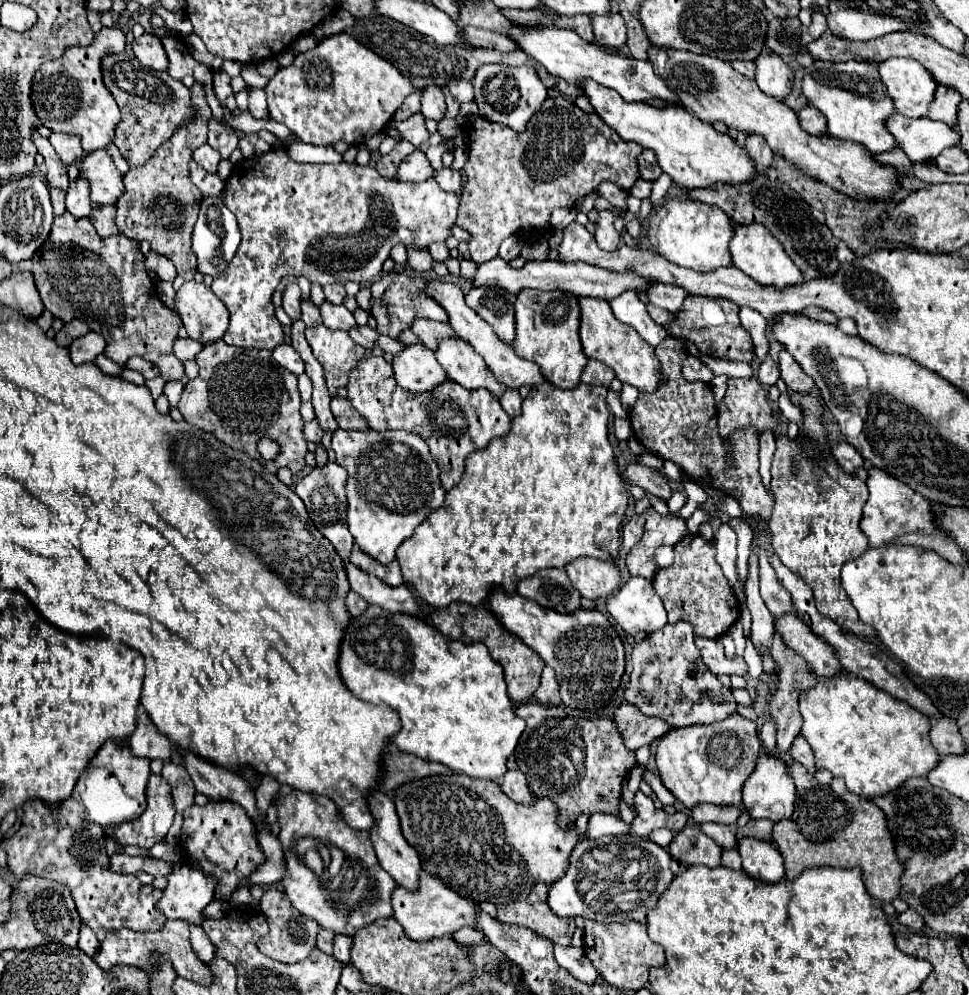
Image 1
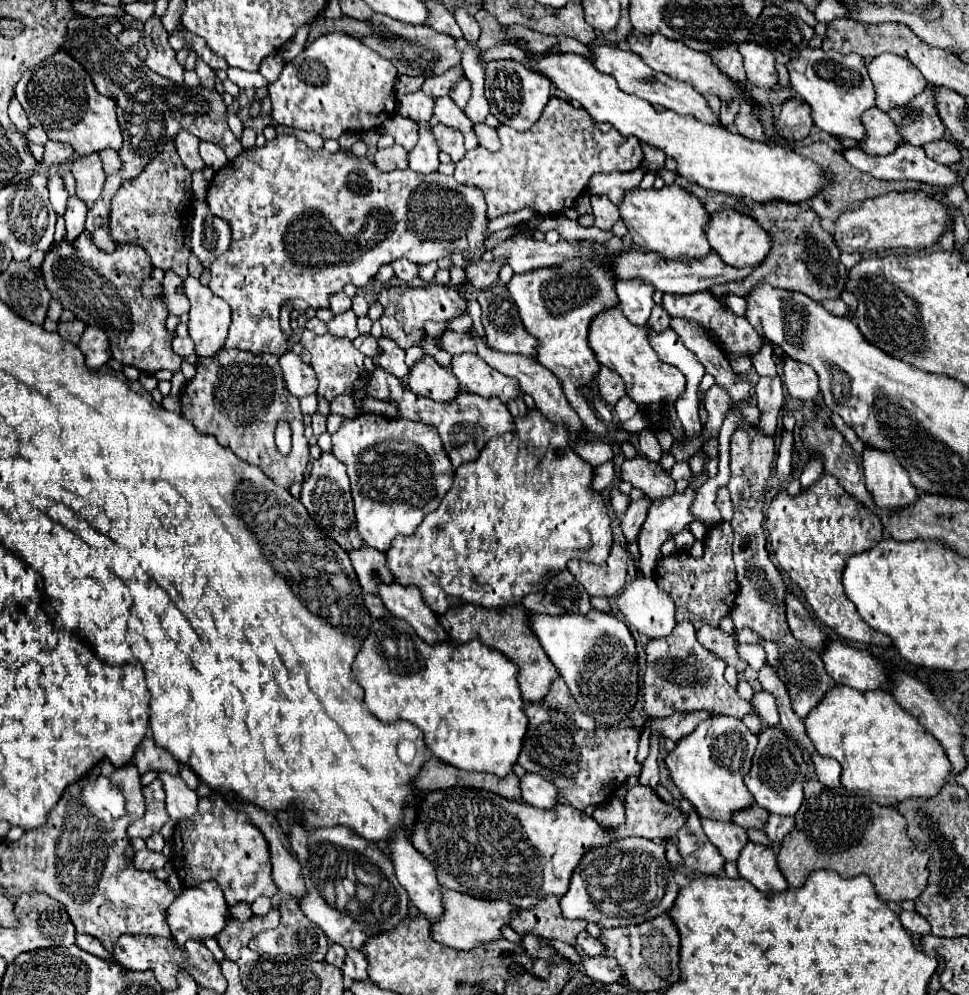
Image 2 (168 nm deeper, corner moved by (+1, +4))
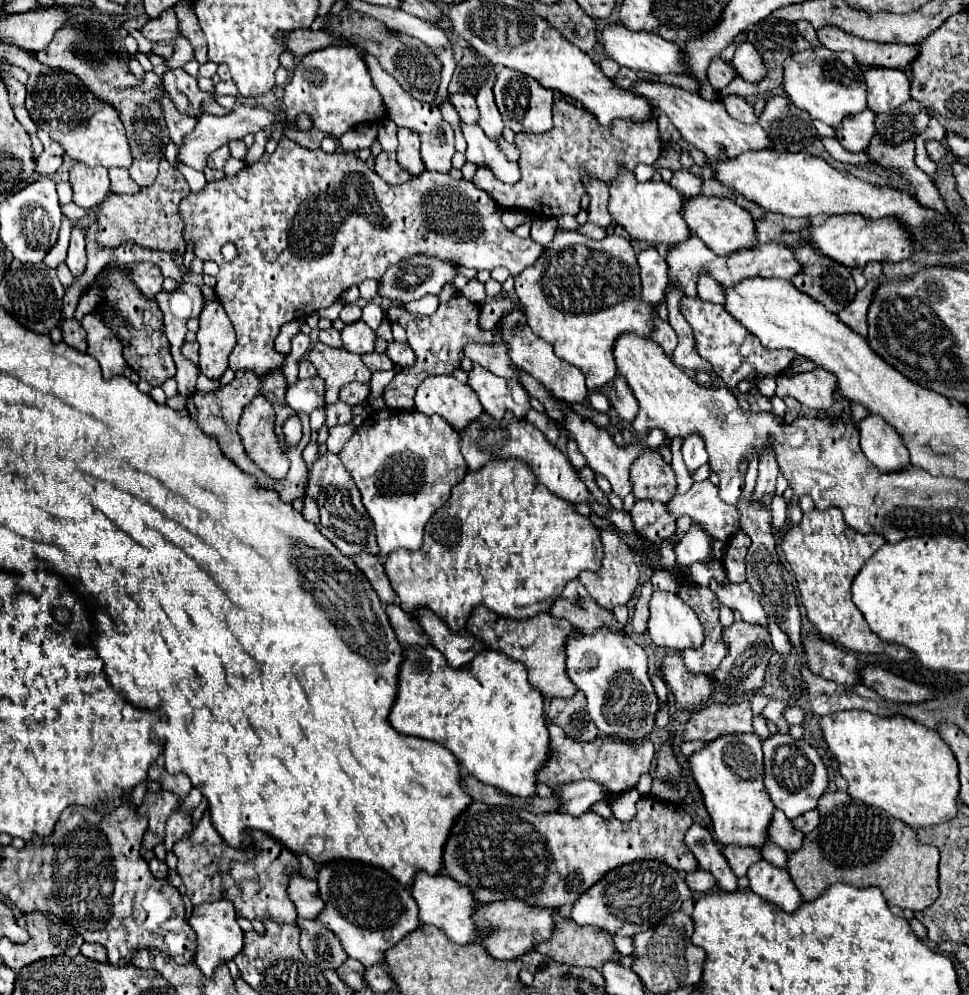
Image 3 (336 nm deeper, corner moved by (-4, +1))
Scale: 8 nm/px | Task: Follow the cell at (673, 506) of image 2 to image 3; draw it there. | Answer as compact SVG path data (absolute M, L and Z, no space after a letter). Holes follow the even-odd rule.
M710 480L694 482L686 494L674 496L668 510L674 516L688 514L692 522L706 526L706 530L710 530L710 534L722 542L728 542L730 534L740 530L740 514L736 506L726 504L718 494L718 486L714 486Z

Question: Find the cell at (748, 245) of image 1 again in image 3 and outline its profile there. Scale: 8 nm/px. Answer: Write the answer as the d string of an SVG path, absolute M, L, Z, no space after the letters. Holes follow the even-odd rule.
M694 196L684 200L682 204L682 218L686 220L688 228L704 240L716 254L732 254L734 250L742 250L742 246L756 244L756 230L752 216L740 208L730 198L716 198L716 196Z

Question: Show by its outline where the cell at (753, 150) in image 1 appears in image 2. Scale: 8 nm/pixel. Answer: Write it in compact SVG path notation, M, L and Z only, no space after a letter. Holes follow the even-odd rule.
M753 111L739 113L737 119L735 119L735 127L743 137L747 137L751 141L765 141L765 133L763 133L763 127L761 127L761 121L759 121L757 113L753 113Z

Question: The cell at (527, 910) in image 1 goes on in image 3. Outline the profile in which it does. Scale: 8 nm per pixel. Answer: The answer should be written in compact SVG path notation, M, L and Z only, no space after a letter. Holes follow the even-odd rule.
M558 918L558 930L554 930L554 938L550 942L538 944L536 950L540 954L544 954L560 964L568 964L568 966L588 966L588 968L602 970L604 962L610 962L610 960L620 962L612 936L606 930L594 928L594 926L580 926L580 924L572 922L570 918Z

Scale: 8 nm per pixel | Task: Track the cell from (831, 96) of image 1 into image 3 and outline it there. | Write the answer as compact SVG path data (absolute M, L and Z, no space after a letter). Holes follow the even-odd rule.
M810 48L792 54L784 60L784 80L782 88L788 100L808 112L812 118L826 122L832 128L842 124L846 114L856 114L866 108L866 88L862 82L862 68L850 52L830 52L826 48Z

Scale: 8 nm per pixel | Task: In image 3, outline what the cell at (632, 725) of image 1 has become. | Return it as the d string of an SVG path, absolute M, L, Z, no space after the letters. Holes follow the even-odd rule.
M710 704L706 710L692 714L684 730L684 740L712 742L726 734L754 732L752 728L752 706L742 704Z

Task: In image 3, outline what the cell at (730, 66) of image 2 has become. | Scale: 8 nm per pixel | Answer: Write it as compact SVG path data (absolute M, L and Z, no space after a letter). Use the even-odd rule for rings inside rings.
M714 58L714 62L710 62L710 68L708 68L708 78L710 78L710 84L714 86L714 90L724 90L732 78L736 76L736 70L734 66L726 64L722 58Z

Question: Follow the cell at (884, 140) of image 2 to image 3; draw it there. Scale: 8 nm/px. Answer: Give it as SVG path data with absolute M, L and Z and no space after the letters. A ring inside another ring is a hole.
M870 108L846 116L842 120L842 126L834 130L836 140L850 152L862 152L870 140L870 134L874 134L874 116L876 114Z

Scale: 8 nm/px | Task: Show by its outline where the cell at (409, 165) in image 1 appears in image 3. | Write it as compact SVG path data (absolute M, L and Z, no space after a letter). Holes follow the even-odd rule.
M364 52L362 58L364 58L366 66L368 66L368 72L372 76L374 86L378 88L378 92L384 98L390 120L394 120L396 126L406 126L406 128L412 128L412 130L418 132L420 142L422 142L422 162L426 164L426 168L436 170L436 172L450 172L450 168L452 168L450 160L454 156L454 130L442 118L440 110L436 106L432 106L432 104L426 104L426 102L420 102L420 100L412 98L388 72L382 70L382 66L378 64L378 60L372 54Z

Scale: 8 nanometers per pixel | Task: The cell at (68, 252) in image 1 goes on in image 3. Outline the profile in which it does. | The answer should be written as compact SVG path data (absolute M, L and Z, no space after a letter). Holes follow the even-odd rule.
M114 268L106 276L106 290L104 290L104 298L100 304L100 312L106 324L110 326L110 330L124 344L124 358L128 366L134 372L138 372L142 380L148 380L152 386L162 386L168 378L176 374L176 366L170 356L170 342L162 330L164 328L162 310L158 308L156 300L144 298L138 292L134 282L126 278L126 272L122 268Z

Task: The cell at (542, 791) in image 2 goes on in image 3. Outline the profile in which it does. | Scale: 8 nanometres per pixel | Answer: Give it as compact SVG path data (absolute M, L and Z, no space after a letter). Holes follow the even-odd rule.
M578 780L578 782L570 782L570 786L562 786L562 790L554 790L556 798L562 798L562 812L568 812L572 816L580 816L588 810L592 810L592 806L596 802L608 802L610 800L610 792L594 782L594 780Z

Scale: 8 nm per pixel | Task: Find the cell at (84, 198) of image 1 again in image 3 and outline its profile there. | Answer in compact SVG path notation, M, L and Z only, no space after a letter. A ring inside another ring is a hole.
M72 228L72 238L70 238L70 248L68 248L68 258L66 258L66 266L70 268L72 276L78 278L84 268L86 268L86 252L84 252L84 246L86 246L86 240L84 240L84 232L78 230L78 228Z

